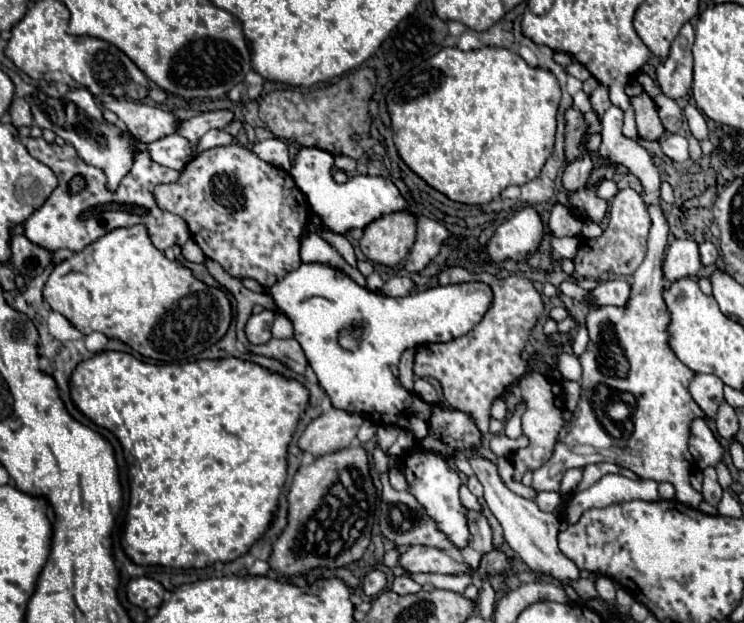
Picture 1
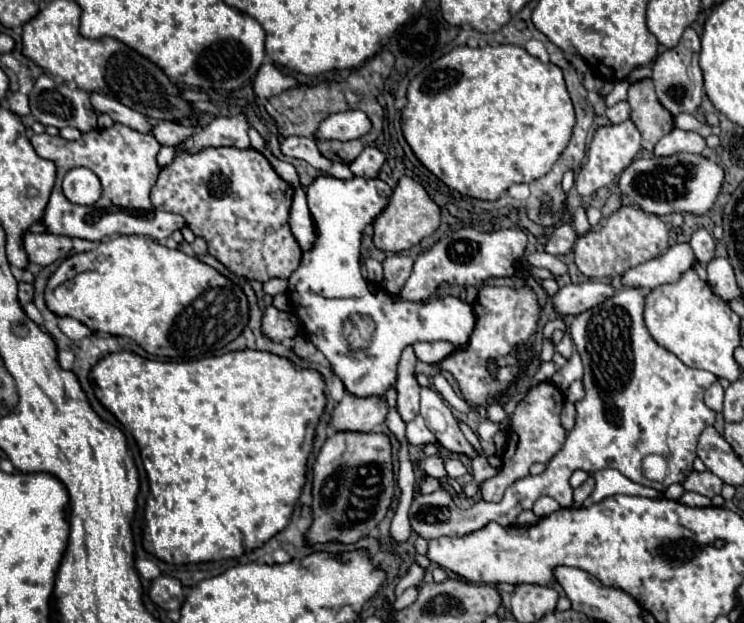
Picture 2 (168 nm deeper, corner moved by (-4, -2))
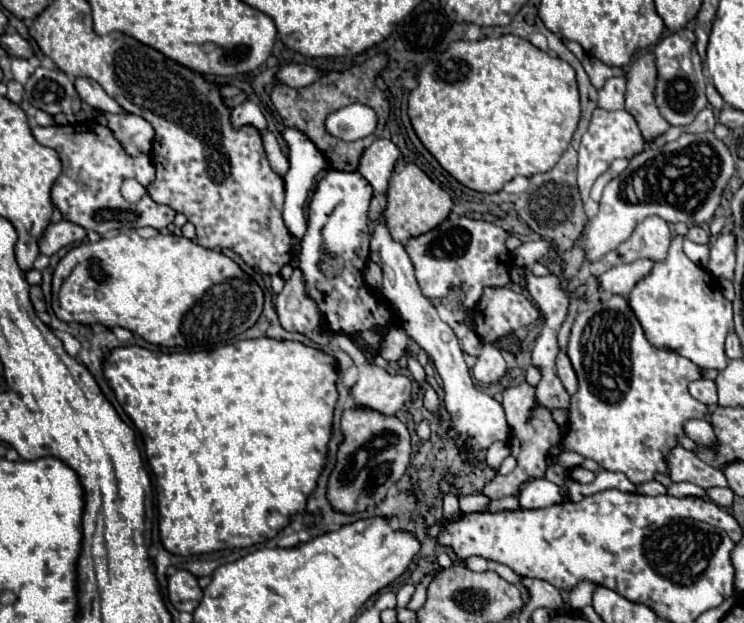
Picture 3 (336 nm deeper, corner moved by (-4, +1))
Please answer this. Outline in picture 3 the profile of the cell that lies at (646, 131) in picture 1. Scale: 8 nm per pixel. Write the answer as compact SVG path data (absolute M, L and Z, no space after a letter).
M642 51L638 59L632 61L628 69L626 83L626 111L638 121L642 137L650 143L662 135L670 125L658 113L654 105L654 85L656 85L656 57L652 51Z

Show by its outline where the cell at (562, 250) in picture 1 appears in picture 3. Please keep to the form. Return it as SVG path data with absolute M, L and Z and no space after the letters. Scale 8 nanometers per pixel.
M594 109L590 125L586 133L582 135L580 151L578 151L578 187L582 193L582 199L588 199L588 193L598 179L600 173L604 173L614 159L632 159L638 153L642 153L648 147L644 137L640 135L640 129L636 125L636 119L628 111L606 111L606 109Z

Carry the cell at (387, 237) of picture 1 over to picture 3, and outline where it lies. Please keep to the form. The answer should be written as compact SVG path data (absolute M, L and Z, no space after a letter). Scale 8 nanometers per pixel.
M408 163L404 171L394 173L392 179L390 179L388 203L386 203L386 209L384 209L384 219L388 223L390 235L396 241L404 243L410 237L422 235L422 233L434 229L436 225L440 225L448 217L452 205L454 203L452 203L450 195L442 187L438 187L418 165Z

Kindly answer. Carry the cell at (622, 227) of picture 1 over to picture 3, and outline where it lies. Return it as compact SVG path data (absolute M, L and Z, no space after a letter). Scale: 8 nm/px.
M648 217L634 229L634 233L616 251L610 251L600 261L590 263L590 273L598 277L616 265L634 263L638 259L652 259L660 263L668 255L670 241L672 233L668 223L662 221L660 217Z

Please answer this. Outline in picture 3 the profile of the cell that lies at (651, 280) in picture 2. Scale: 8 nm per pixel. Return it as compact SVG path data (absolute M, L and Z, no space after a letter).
M636 261L634 265L618 265L614 269L608 269L598 277L600 291L626 297L634 287L634 281L638 281L638 277L646 277L652 265L654 261Z

